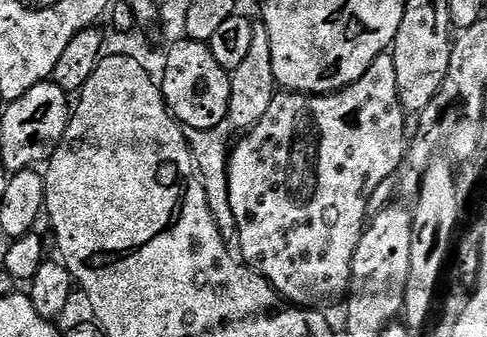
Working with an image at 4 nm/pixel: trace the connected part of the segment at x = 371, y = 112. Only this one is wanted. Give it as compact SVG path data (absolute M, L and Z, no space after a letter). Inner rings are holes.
M385 52L379 54L366 68L366 72L360 75L358 80L354 80L349 86L345 86L343 90L335 92L277 92L270 100L270 108L266 108L266 113L262 115L262 120L258 120L258 124L254 124L243 135L244 138L236 147L231 147L230 153L227 155L227 173L228 173L228 190L229 190L229 206L234 214L236 221L236 233L234 235L235 241L240 241L240 250L238 249L239 257L242 259L244 265L251 266L256 273L263 276L267 282L276 290L281 298L287 300L289 303L295 304L301 308L316 308L321 304L319 302L332 302L335 298L343 299L348 292L348 285L350 284L350 272L352 271L352 261L354 260L354 252L358 248L358 244L364 235L364 228L370 218L370 209L368 205L372 202L372 197L376 194L376 189L387 180L388 177L395 175L399 171L400 165L404 162L404 155L406 153L406 138L404 142L404 117L406 111L400 97L398 96L398 72L394 72L394 60L391 53Z

